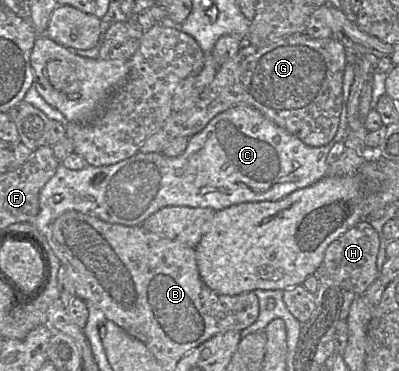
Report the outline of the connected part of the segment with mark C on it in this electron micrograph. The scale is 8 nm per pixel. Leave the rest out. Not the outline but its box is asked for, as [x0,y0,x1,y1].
[33,56,355,237]

